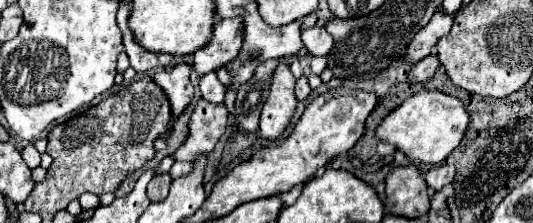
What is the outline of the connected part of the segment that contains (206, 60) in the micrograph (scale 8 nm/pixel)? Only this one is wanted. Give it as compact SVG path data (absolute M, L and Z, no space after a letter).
M240 16L216 22L210 44L194 52L194 70L198 74L208 74L234 60L242 48L242 30L244 18Z

